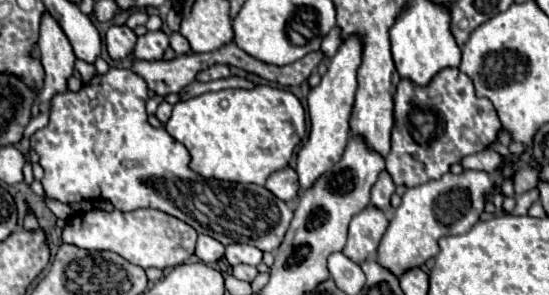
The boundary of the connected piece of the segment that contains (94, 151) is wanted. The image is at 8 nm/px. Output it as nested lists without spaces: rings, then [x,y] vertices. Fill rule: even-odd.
[[[111,68],[105,76],[97,74],[89,84],[83,84],[79,92],[57,94],[51,100],[49,124],[31,136],[31,148],[39,154],[41,166],[45,170],[45,176],[41,180],[45,196],[63,204],[105,198],[121,212],[153,208],[187,222],[199,234],[207,234],[219,240],[223,246],[229,246],[231,242],[241,242],[255,246],[261,252],[273,252],[281,244],[289,228],[293,210],[263,186],[233,184],[225,180],[203,178],[201,174],[193,172],[189,166],[191,156],[187,148],[175,138],[171,138],[167,130],[149,126],[145,112],[147,100],[149,96],[145,80],[133,70],[125,68]],[[123,160],[137,160],[137,166],[125,170],[121,166]]]

